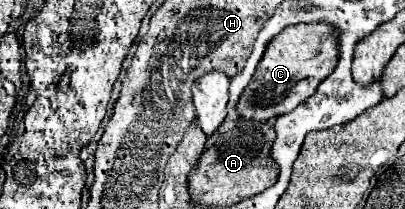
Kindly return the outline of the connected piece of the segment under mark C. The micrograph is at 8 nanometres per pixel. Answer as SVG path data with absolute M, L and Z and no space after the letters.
M312 23L312 25L294 25L278 33L264 51L256 73L250 85L240 95L236 111L242 119L254 123L272 121L288 111L292 111L304 97L310 97L316 91L316 85L332 73L336 67L336 33L328 29L328 25Z

